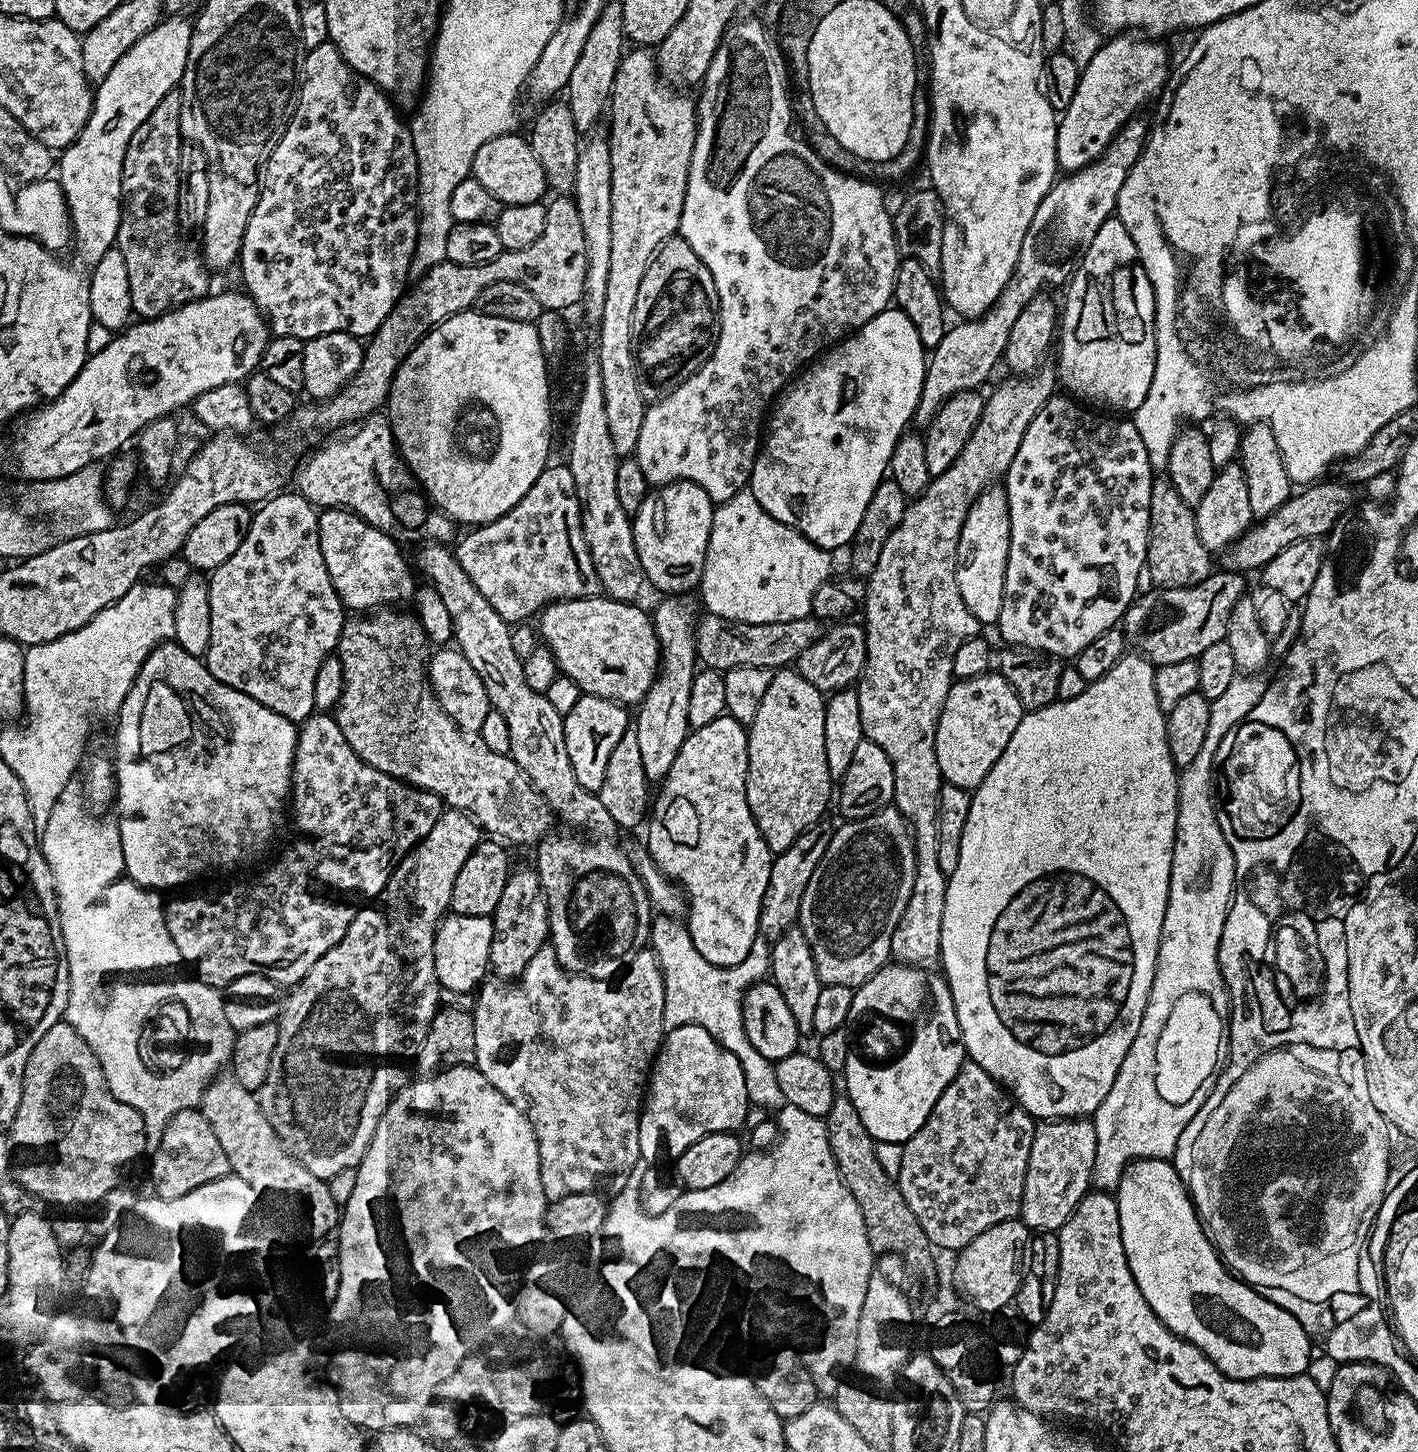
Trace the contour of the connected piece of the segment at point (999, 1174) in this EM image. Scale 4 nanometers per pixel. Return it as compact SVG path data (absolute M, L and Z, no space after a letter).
M966 1062L961 1066L954 1082L950 1082L950 1086L946 1086L946 1090L942 1090L942 1098L938 1098L938 1102L934 1102L934 1110L930 1110L930 1118L926 1118L926 1122L920 1127L918 1134L914 1134L903 1144L902 1150L902 1166L898 1179L902 1198L906 1198L906 1206L910 1206L914 1218L918 1218L918 1226L922 1226L922 1230L926 1230L926 1238L932 1243L933 1249L959 1250L965 1248L970 1242L974 1242L974 1238L978 1238L978 1234L982 1234L982 1230L990 1230L990 1226L998 1226L1002 1222L1019 1217L1022 1206L1022 1186L1026 1186L1026 1166L1030 1162L1030 1146L1034 1142L1036 1126L1037 1121L1032 1115L1021 1104L1017 1104L1011 1095L997 1084L994 1077L986 1074L986 1070L982 1070L982 1066L971 1062Z

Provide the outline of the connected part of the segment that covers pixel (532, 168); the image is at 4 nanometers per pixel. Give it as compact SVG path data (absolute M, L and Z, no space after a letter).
M509 134L490 138L490 142L482 142L478 146L478 154L474 154L472 175L482 187L490 190L494 198L503 206L513 204L522 206L526 202L541 203L545 198L544 192L549 191L546 174L542 170L542 162L534 155L531 139L520 137L520 134Z

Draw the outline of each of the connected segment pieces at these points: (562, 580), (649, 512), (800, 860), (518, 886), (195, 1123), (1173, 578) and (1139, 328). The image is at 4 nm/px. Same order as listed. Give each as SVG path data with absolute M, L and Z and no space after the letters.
M549 463L542 474L538 474L538 482L526 490L522 502L502 514L502 518L465 532L468 533L464 537L459 537L460 545L454 548L458 562L462 570L466 570L470 582L482 590L490 606L494 606L494 610L498 610L504 620L524 622L558 600L578 600L585 596L601 595L600 579L586 546L584 509L574 486L574 474L570 474L567 463Z
M675 480L672 484L653 487L645 496L642 506L631 517L634 546L642 562L645 581L652 584L660 594L688 594L704 578L704 563L708 557L708 543L712 529L712 499L698 486L689 480Z
M821 822L806 829L784 852L775 853L772 869L770 870L770 882L766 886L766 894L762 894L762 910L758 918L760 936L771 942L782 938L786 930L797 927L800 911L802 910L802 894L806 894L806 885L818 862L822 862L822 854L826 854L826 846L830 846L833 829L827 828L827 823Z
M513 867L506 878L506 887L502 889L502 899L492 912L494 938L490 942L488 966L495 979L511 982L519 980L521 974L530 966L530 958L538 954L540 948L549 943L548 935L548 899L535 867Z
M194 1108L170 1118L151 1156L151 1191L162 1198L182 1198L182 1194L190 1194L190 1190L198 1190L198 1186L206 1186L206 1182L214 1182L232 1171L230 1158L226 1158L226 1150L222 1150L214 1130L210 1130L210 1122L206 1122L203 1111Z
M1166 478L1153 481L1150 494L1147 562L1145 571L1155 587L1187 588L1201 584L1214 570L1213 557L1202 546L1197 532L1195 511L1182 501Z
M1113 218L1102 222L1098 234L1094 234L1090 246L1084 249L1084 257L1063 289L1064 304L1062 300L1058 312L1059 383L1063 387L1065 384L1077 401L1101 404L1104 408L1113 408L1116 414L1134 414L1138 406L1146 402L1156 365L1156 299L1139 258L1134 238L1130 238L1130 230L1126 230L1120 220Z

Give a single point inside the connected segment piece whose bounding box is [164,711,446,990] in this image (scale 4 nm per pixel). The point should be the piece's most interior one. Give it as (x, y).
(354, 824)

